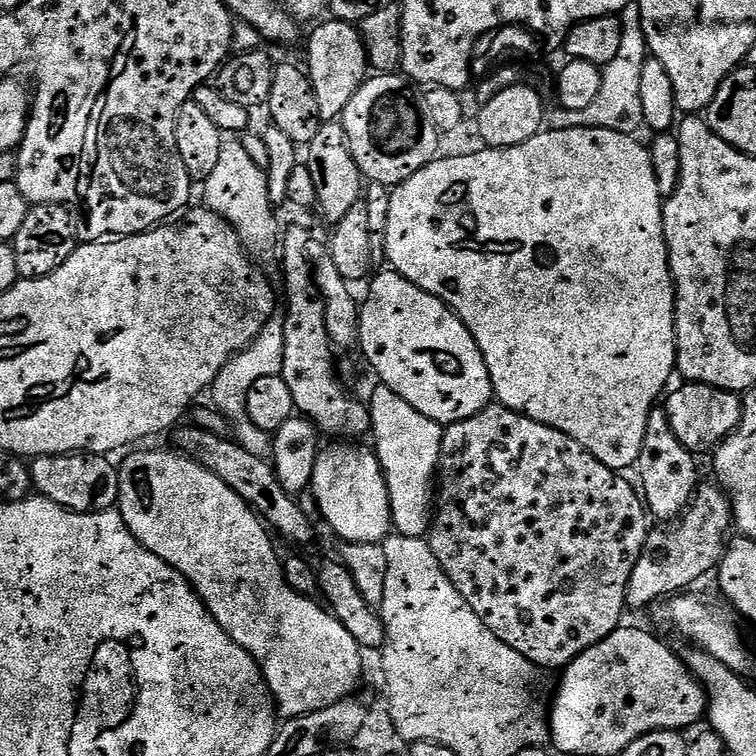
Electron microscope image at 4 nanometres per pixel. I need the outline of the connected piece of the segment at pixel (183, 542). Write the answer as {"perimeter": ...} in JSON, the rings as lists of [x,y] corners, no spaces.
{"perimeter":[[[156,448],[153,452],[136,452],[133,456],[126,457],[124,464],[119,465],[120,502],[118,511],[126,522],[130,534],[134,534],[134,538],[138,538],[138,542],[142,542],[142,546],[146,546],[146,550],[150,550],[150,554],[158,554],[158,558],[162,558],[162,562],[174,566],[174,570],[178,570],[178,574],[182,574],[190,582],[193,590],[200,595],[200,601],[208,607],[210,614],[218,622],[218,626],[222,626],[222,630],[226,630],[226,634],[230,634],[230,638],[234,638],[234,642],[238,646],[242,646],[242,650],[246,650],[255,658],[256,664],[263,672],[264,680],[268,684],[268,692],[281,717],[307,716],[308,713],[317,712],[326,706],[334,706],[334,702],[349,699],[355,693],[352,691],[360,684],[360,675],[364,672],[365,656],[360,644],[354,642],[350,630],[346,630],[346,626],[342,626],[342,622],[338,622],[338,618],[332,615],[323,603],[315,604],[317,601],[313,597],[298,594],[288,585],[288,577],[284,575],[282,556],[276,553],[276,548],[272,545],[273,537],[264,521],[257,516],[256,511],[237,492],[230,490],[230,486],[226,486],[226,482],[222,482],[222,478],[218,478],[218,474],[206,470],[206,466],[202,466],[196,460],[191,460],[190,457],[179,451],[171,451],[163,452],[162,449]]]}

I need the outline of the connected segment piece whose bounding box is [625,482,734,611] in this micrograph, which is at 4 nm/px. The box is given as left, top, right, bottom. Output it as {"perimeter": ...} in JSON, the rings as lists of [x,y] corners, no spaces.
{"perimeter":[[[701,483],[697,487],[692,505],[676,523],[658,526],[660,528],[655,527],[649,531],[646,546],[643,548],[643,552],[631,572],[630,582],[627,584],[625,605],[631,611],[632,609],[640,610],[662,596],[666,598],[689,589],[686,587],[698,581],[710,570],[715,571],[724,555],[726,534],[729,528],[731,530],[733,522],[731,500],[728,499],[727,493],[715,483]]]}

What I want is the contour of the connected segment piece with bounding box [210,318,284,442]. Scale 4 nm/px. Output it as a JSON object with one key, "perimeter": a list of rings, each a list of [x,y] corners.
{"perimeter":[[[273,318],[268,325],[254,338],[250,346],[246,346],[237,356],[232,357],[218,374],[210,396],[213,396],[214,407],[232,423],[237,441],[245,441],[246,432],[252,428],[250,418],[246,414],[246,398],[250,398],[250,386],[258,382],[258,378],[270,378],[280,375],[284,361],[284,321]]]}

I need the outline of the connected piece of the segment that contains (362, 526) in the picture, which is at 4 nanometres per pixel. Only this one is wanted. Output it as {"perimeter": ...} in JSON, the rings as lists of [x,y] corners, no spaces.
{"perimeter":[[[360,442],[328,444],[318,451],[310,487],[321,514],[345,543],[381,543],[393,527],[389,490],[375,451]]]}

